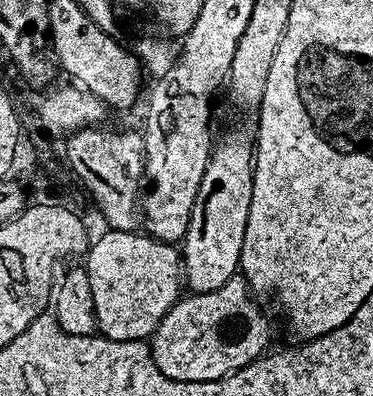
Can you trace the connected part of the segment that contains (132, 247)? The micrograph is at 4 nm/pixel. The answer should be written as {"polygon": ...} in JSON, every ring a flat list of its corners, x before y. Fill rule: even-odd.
{"polygon":[[109,228,104,232,89,245,84,258,84,269,90,278,91,298,96,310,97,331,112,341,147,339,158,322,181,299,181,253,173,245,154,240,142,232]]}

